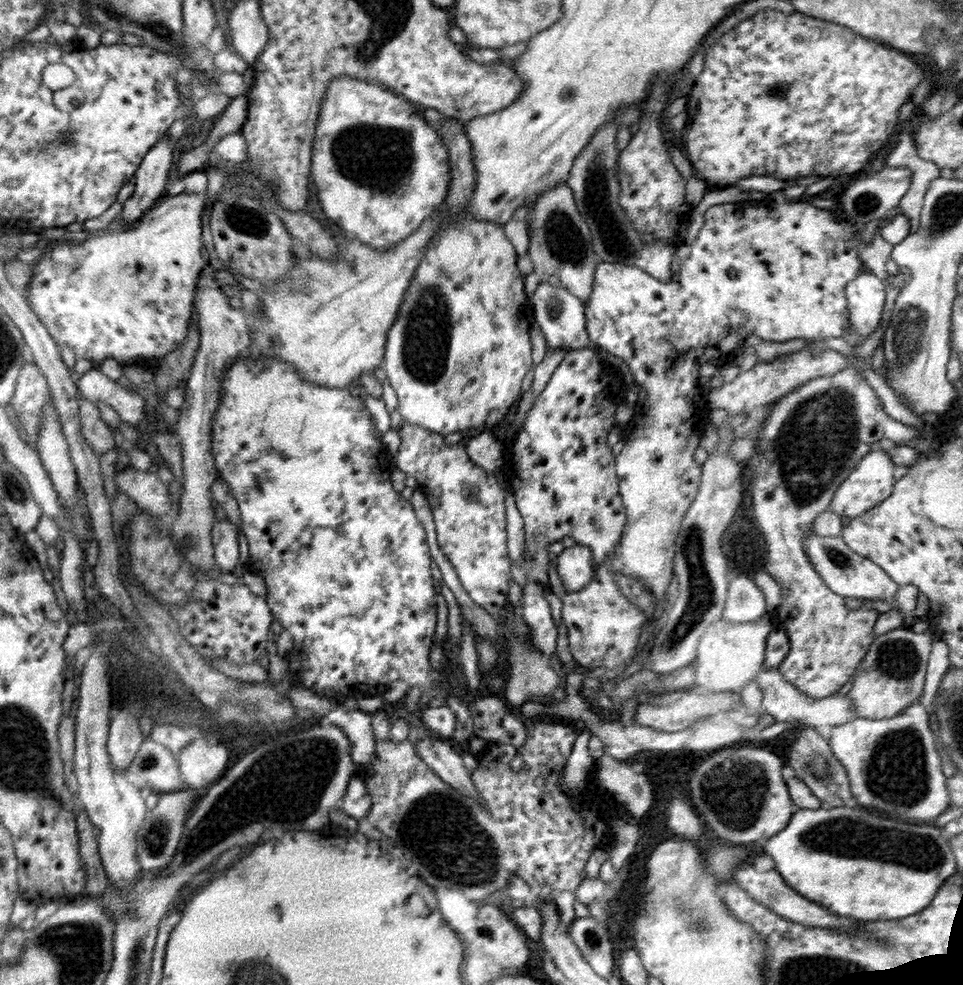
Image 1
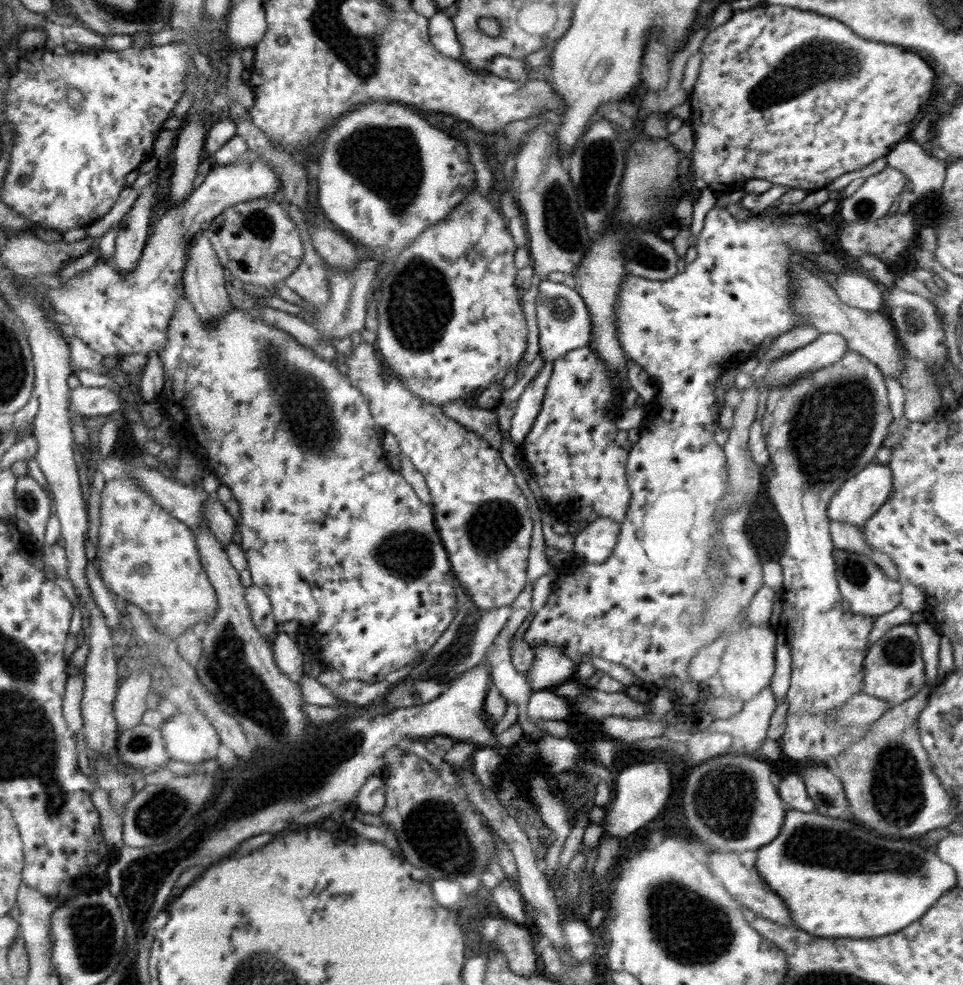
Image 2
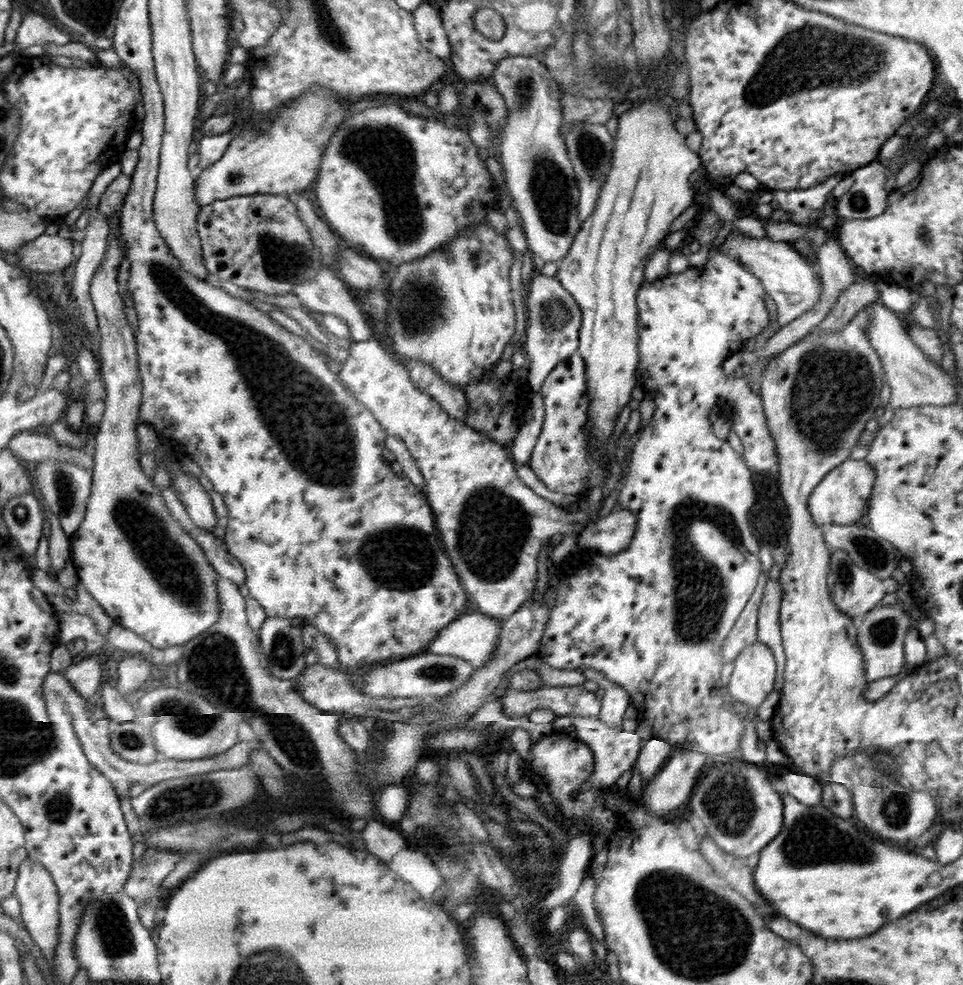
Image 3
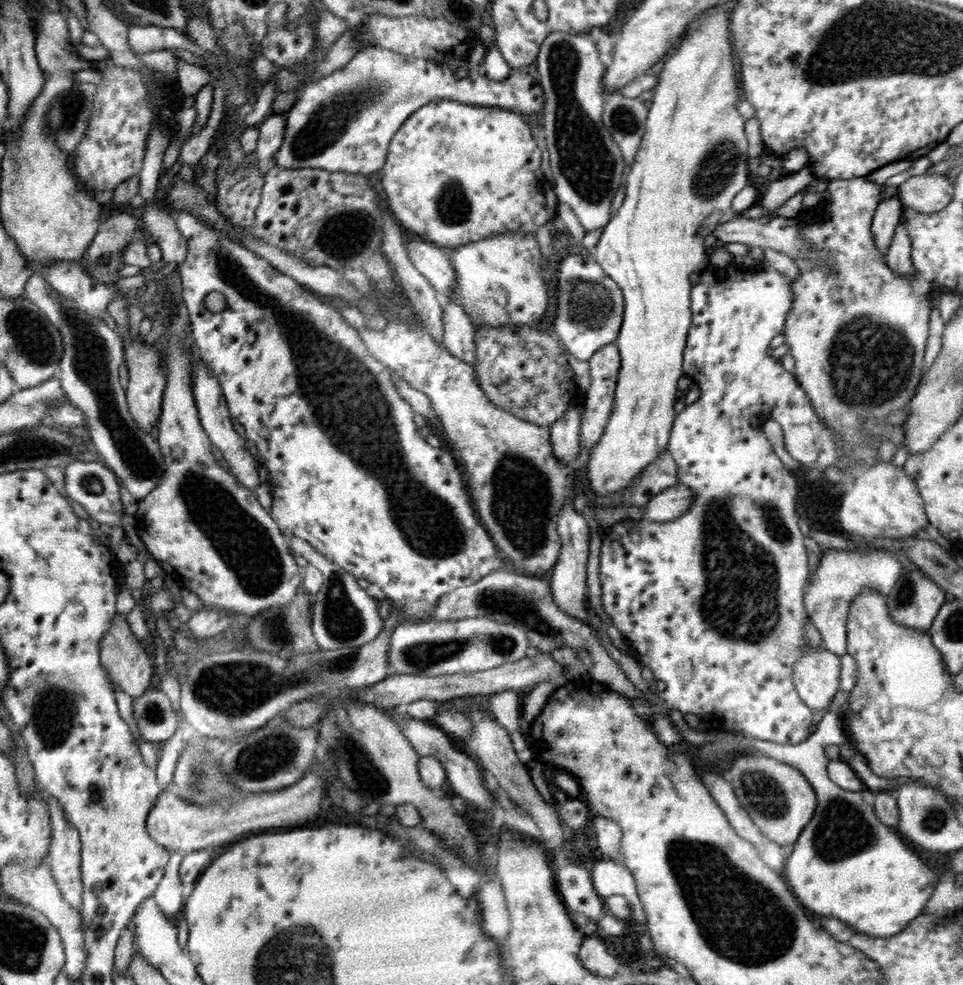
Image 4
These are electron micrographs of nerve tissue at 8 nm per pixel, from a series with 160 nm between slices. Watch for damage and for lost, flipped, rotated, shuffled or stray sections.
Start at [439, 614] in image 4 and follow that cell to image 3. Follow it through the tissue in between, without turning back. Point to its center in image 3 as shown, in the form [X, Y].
[472, 637]

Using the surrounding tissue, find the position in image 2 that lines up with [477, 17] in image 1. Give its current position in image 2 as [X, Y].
[477, 24]

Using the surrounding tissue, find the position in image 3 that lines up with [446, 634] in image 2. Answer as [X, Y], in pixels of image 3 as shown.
[441, 637]

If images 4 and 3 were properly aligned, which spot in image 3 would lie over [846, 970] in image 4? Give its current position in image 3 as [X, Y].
[809, 978]

